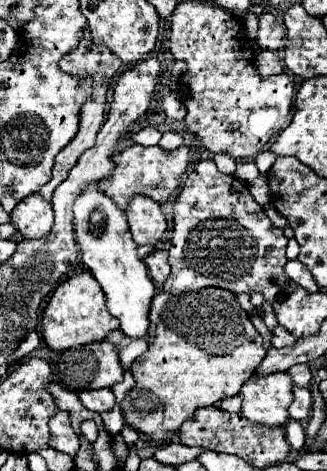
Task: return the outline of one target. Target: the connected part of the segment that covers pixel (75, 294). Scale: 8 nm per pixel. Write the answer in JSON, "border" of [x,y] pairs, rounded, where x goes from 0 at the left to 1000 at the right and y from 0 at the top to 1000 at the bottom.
{"border":[[[248,575],[248,580],[217,584],[211,592],[199,592],[162,618],[162,626],[131,660],[125,694],[131,694],[138,728],[168,745],[193,745],[193,741],[211,741],[229,732],[315,724],[333,703],[364,694],[364,682],[358,682],[358,673],[346,673],[327,660],[315,614],[291,597],[291,588],[272,575]]]}

